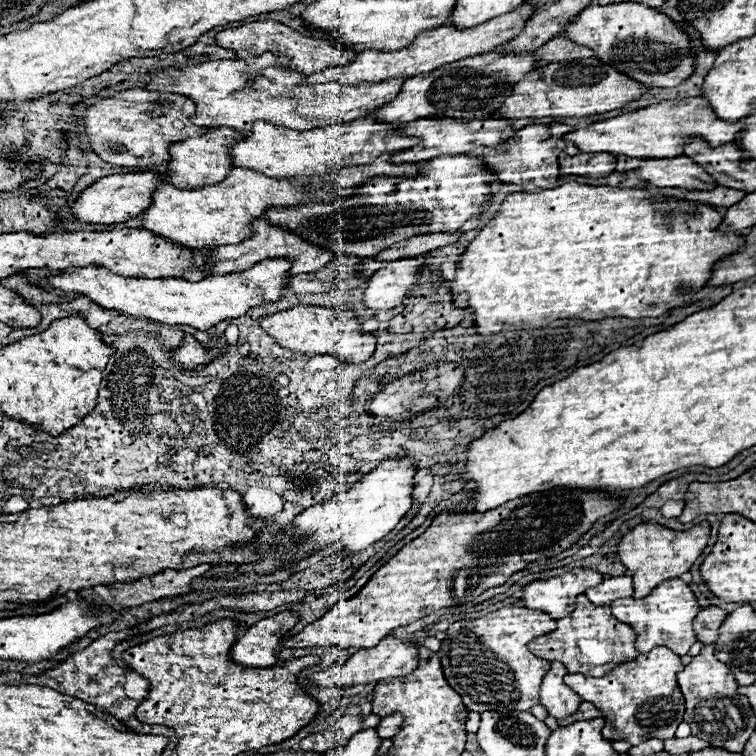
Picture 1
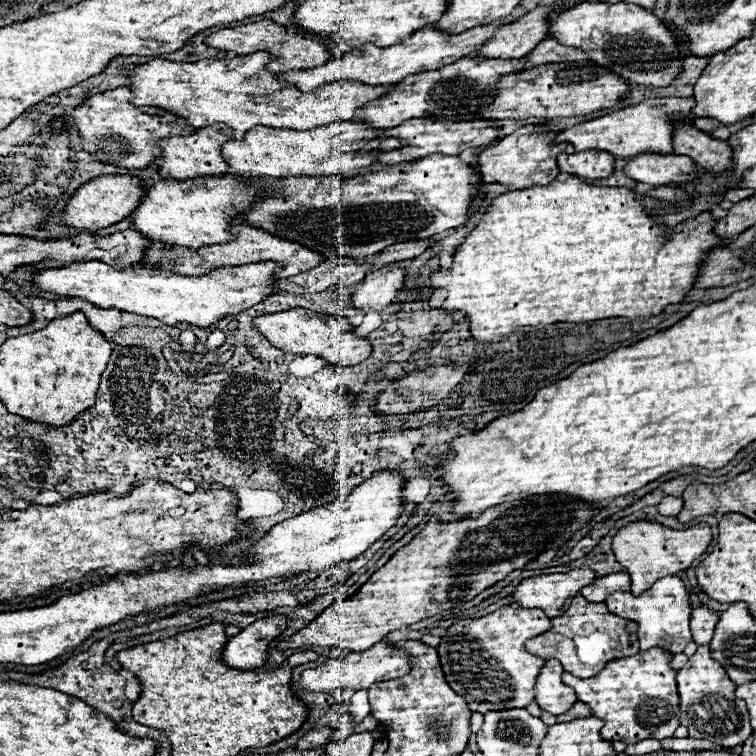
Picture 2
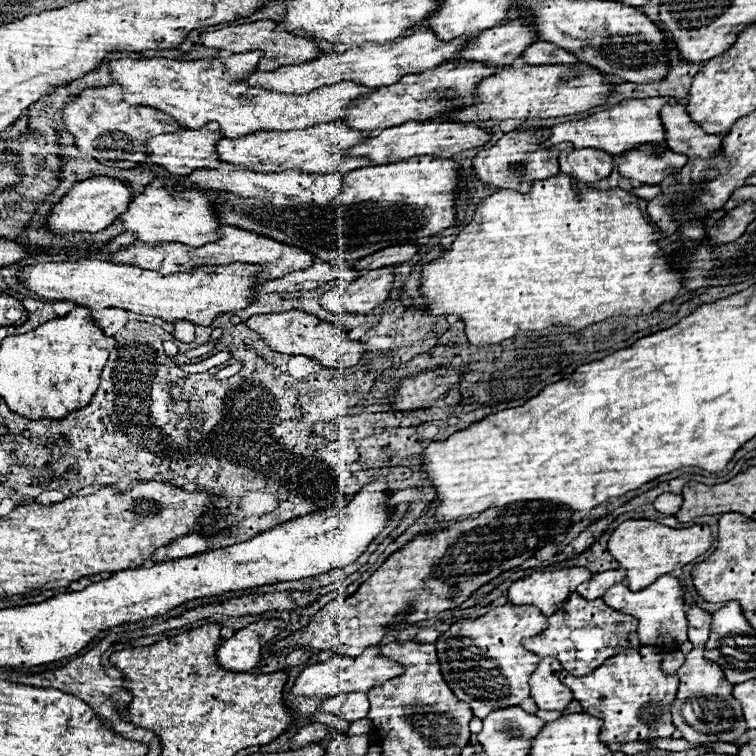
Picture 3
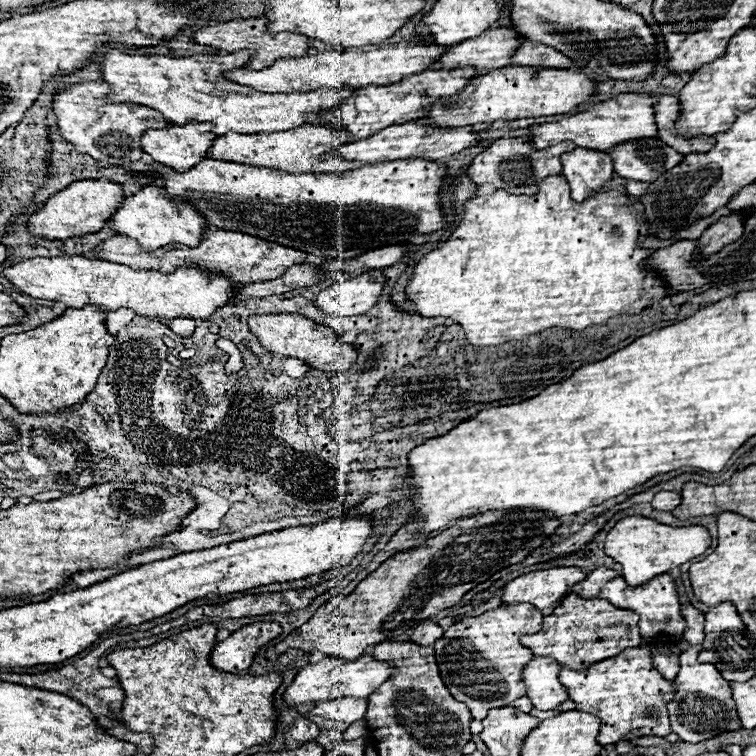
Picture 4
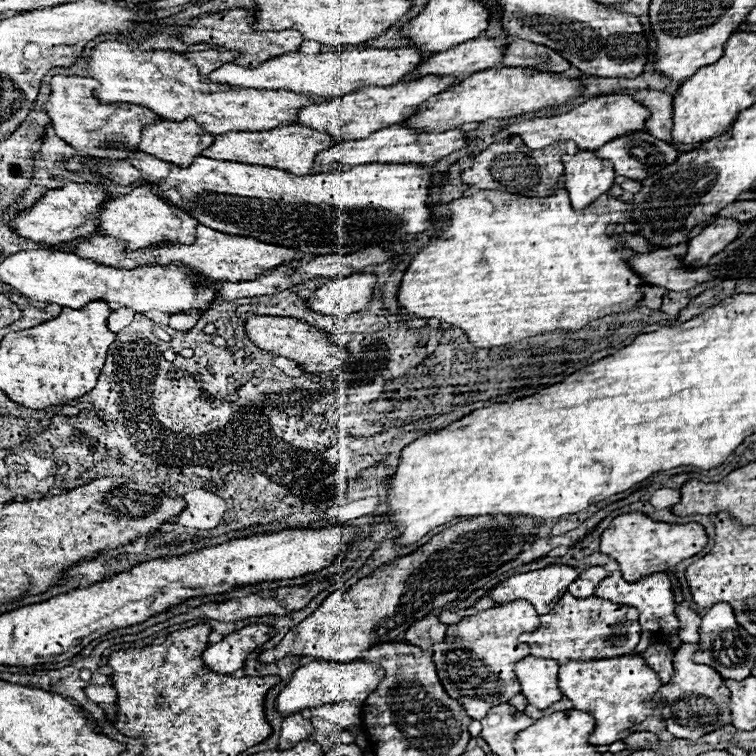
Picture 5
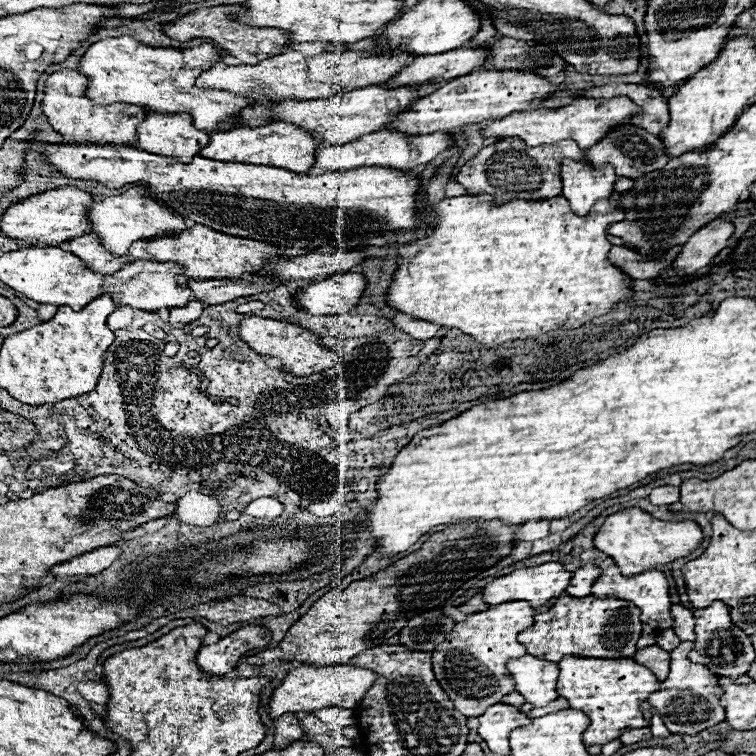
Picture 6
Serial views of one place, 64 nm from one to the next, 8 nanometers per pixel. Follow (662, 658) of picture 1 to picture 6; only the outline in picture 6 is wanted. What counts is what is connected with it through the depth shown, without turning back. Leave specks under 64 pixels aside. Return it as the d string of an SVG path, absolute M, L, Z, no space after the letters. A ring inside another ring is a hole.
M564 656L560 662L560 674L556 680L558 696L570 702L572 710L582 710L590 718L590 726L582 734L586 746L606 744L616 740L626 728L644 728L650 722L644 720L638 704L660 688L656 676L630 660L588 660L580 656Z

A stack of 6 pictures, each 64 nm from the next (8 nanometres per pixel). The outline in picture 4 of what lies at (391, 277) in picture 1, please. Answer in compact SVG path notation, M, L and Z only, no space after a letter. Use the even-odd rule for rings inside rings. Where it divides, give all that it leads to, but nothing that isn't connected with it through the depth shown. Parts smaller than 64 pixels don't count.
M370 270L360 276L334 282L322 290L316 298L316 308L330 316L356 316L366 314L378 300L384 288L384 276L380 270Z

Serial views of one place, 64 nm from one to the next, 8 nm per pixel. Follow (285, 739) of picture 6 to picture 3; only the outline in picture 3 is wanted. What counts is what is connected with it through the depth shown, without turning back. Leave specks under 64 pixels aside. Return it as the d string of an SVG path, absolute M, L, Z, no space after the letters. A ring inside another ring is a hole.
M310 722L310 724L304 724L302 728L298 728L298 732L294 734L294 738L290 738L288 746L292 750L298 750L298 748L304 748L306 744L320 742L324 736L326 736L326 726Z

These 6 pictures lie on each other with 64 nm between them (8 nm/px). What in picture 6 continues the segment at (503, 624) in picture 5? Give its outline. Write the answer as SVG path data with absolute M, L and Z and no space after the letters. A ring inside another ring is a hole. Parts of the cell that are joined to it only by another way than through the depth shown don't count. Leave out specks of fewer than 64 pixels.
M504 602L500 606L472 614L466 622L458 622L450 632L450 636L446 636L446 640L438 644L438 648L434 648L432 662L434 662L436 680L440 682L444 692L450 696L458 712L462 712L464 716L482 716L482 712L488 706L498 704L504 694L514 692L514 680L506 676L506 660L520 658L526 654L526 648L522 648L522 644L516 642L516 636L518 632L530 628L530 624L534 624L534 608L530 608L530 604Z

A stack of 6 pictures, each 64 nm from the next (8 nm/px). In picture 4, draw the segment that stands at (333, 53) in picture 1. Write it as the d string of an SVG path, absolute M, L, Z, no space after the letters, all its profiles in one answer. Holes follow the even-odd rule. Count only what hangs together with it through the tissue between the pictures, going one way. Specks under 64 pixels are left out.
M234 18L228 22L212 22L202 26L200 30L194 32L192 36L194 42L198 44L206 44L206 46L214 46L226 52L238 52L238 50L254 50L254 60L250 60L246 64L246 68L256 68L262 70L262 66L272 64L278 58L294 58L294 56L304 56L308 50L308 38L302 34L294 34L294 32L266 32L266 18Z

